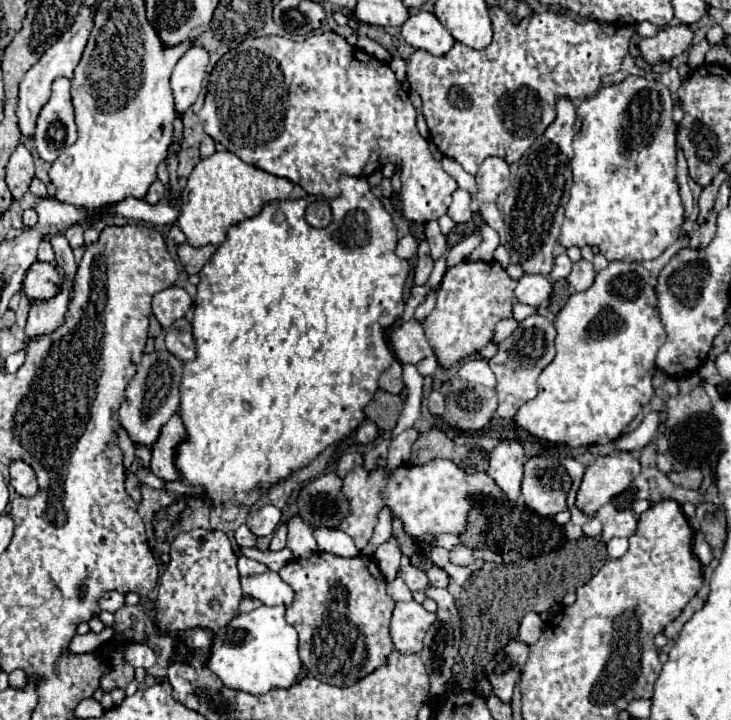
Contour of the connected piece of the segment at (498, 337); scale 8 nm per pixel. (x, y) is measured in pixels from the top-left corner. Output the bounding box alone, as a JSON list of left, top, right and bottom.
[492,319,518,343]

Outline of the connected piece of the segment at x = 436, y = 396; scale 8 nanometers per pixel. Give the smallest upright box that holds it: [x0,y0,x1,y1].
[428,389,446,417]

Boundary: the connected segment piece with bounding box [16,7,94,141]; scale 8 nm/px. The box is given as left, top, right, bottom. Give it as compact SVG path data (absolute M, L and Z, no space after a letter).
M82 7L74 25L64 33L64 37L60 41L56 41L56 45L52 45L48 49L48 53L44 53L44 57L40 57L40 61L24 75L24 81L20 83L20 101L18 101L18 129L22 133L22 141L34 137L34 127L36 127L36 119L40 109L46 105L48 97L50 97L50 85L56 77L72 77L74 67L78 65L84 45L88 41L88 33L92 31L92 21L94 17L90 15L90 7Z

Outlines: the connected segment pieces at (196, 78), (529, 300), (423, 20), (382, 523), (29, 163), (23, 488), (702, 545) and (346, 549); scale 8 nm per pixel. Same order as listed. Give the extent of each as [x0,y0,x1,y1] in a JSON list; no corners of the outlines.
[[170,45,208,115],[514,275,552,307],[402,11,456,55],[364,507,392,553],[6,143,34,199],[10,461,38,497],[694,531,714,565],[314,529,358,557]]

